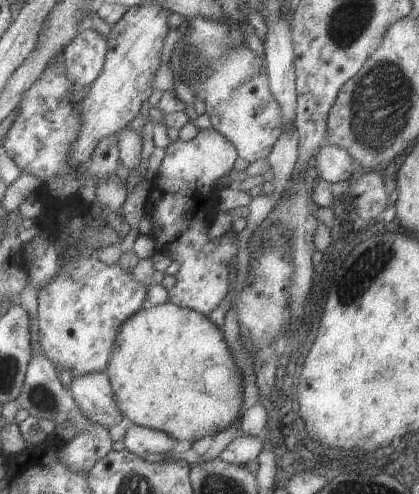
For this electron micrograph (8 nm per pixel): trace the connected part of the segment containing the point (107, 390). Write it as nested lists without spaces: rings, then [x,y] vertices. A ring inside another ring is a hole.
[[[108,372],[83,374],[73,379],[71,392],[79,402],[79,408],[91,418],[108,428],[127,423],[126,416],[119,410],[115,391]]]

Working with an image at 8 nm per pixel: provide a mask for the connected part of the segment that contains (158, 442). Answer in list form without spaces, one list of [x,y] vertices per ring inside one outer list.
[[[128,423],[128,431],[124,437],[124,446],[127,450],[140,457],[147,458],[149,454],[166,454],[172,452],[179,442],[171,434],[163,430],[144,427]]]

